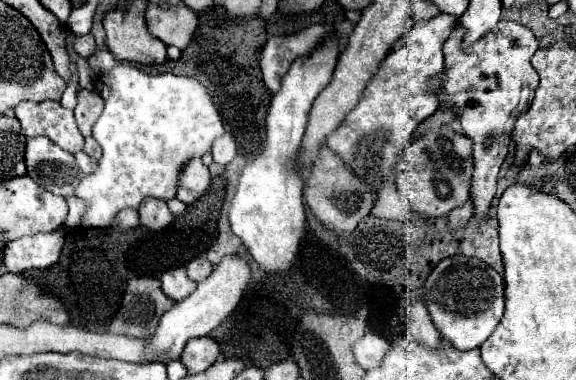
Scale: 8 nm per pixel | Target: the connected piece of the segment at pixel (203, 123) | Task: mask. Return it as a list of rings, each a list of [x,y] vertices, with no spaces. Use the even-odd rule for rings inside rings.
[[[122,62],[112,72],[98,78],[96,90],[104,98],[104,112],[94,126],[94,140],[102,146],[104,154],[98,170],[84,176],[76,188],[76,196],[88,202],[88,210],[82,218],[84,228],[106,228],[120,210],[138,208],[144,198],[160,198],[164,202],[176,198],[180,172],[186,162],[190,158],[202,158],[210,152],[212,142],[224,134],[224,124],[216,106],[196,78],[174,74],[150,76],[136,66]]]

